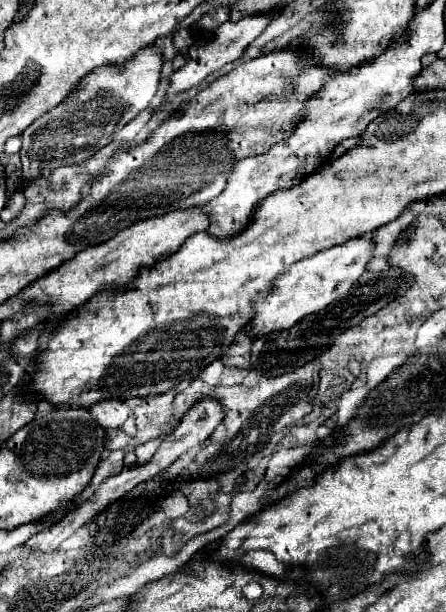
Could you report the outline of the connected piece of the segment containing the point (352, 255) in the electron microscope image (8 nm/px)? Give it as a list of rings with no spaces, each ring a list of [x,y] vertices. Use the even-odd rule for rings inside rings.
[[[355,237],[331,249],[319,251],[309,259],[293,263],[281,277],[277,277],[277,281],[273,281],[273,291],[265,299],[257,301],[257,305],[253,305],[255,317],[249,321],[249,325],[253,327],[253,337],[263,337],[271,331],[291,329],[305,315],[317,313],[335,299],[347,295],[347,291],[367,271],[367,261],[373,257],[373,247],[373,239]]]

